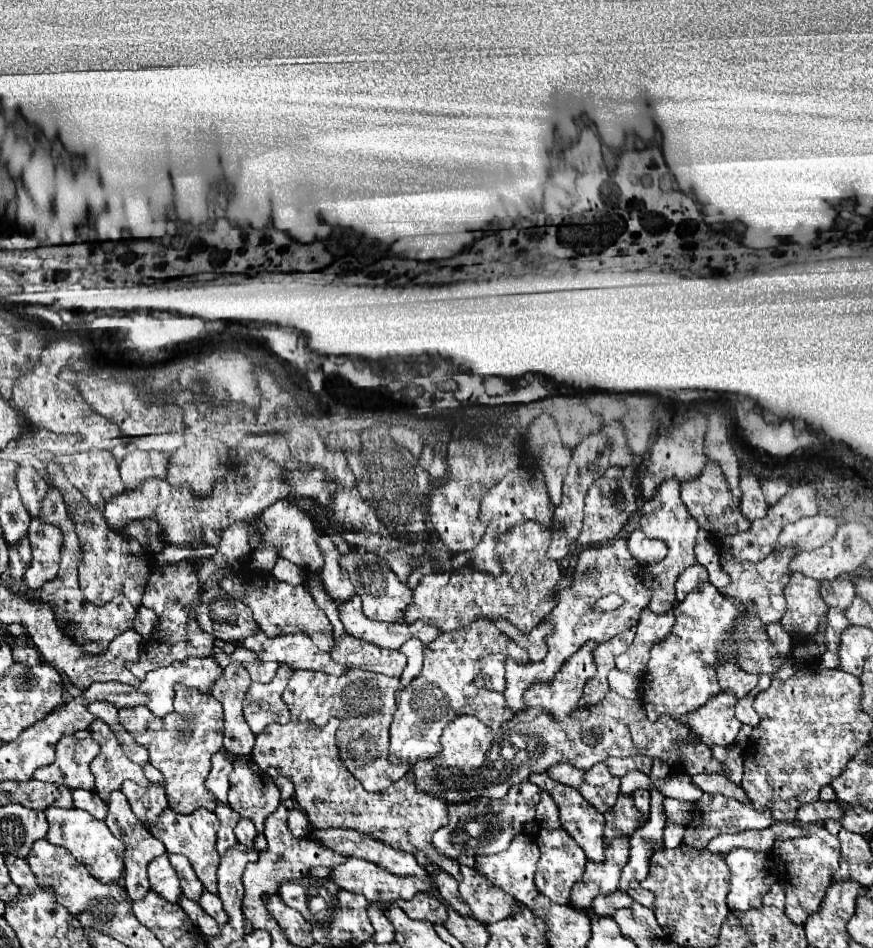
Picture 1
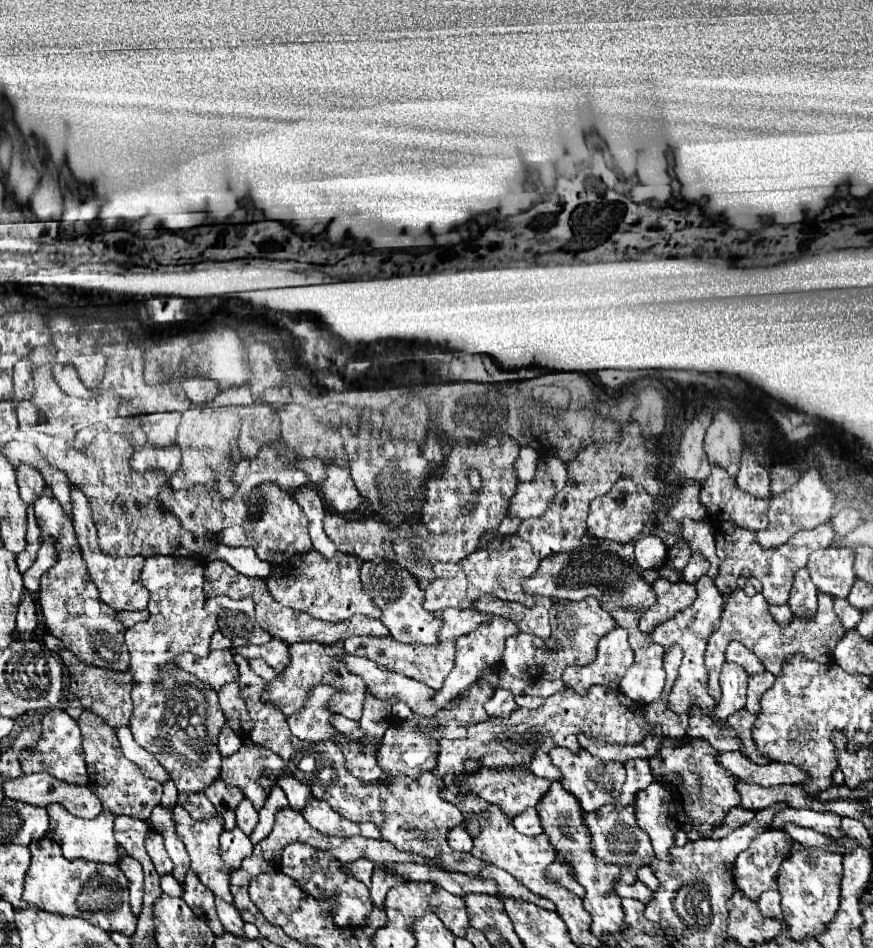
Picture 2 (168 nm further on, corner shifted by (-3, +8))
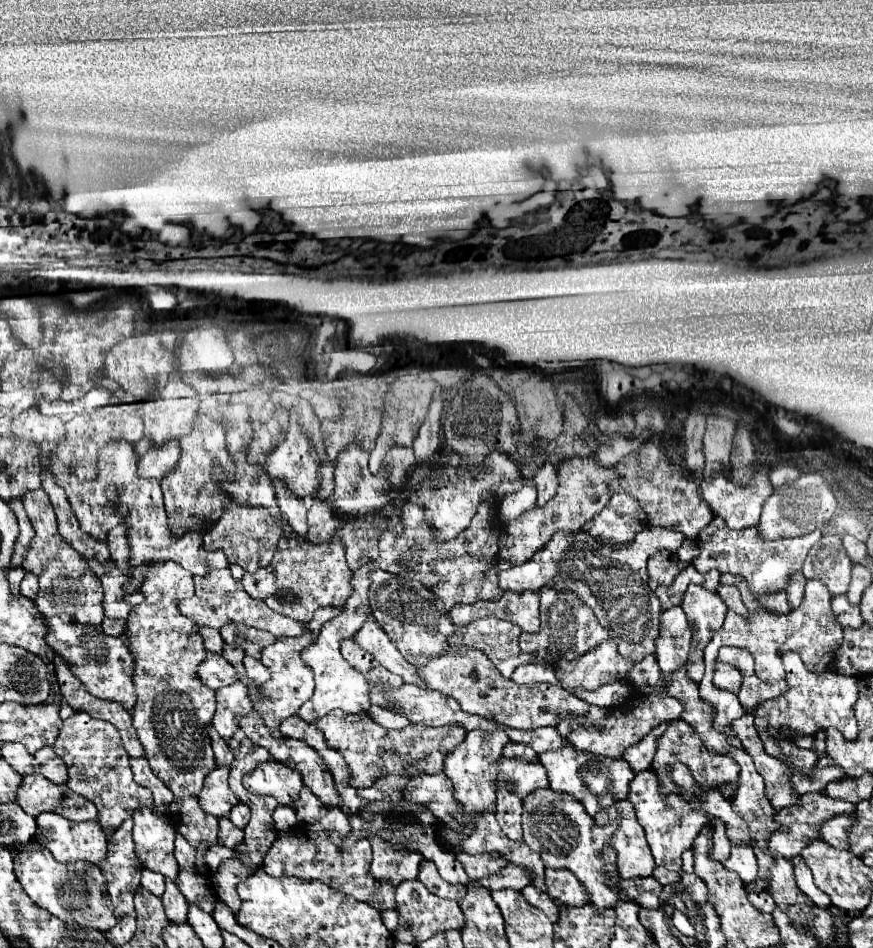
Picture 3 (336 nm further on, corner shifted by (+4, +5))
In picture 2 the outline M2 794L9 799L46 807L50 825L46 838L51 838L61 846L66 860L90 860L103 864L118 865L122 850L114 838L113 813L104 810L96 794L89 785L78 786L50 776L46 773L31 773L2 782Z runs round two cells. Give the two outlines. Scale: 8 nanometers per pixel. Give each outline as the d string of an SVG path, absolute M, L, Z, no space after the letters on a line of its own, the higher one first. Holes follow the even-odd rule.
M31 773L16 779L2 782L2 794L9 799L32 804L33 806L46 807L49 804L61 804L74 816L82 819L96 818L102 812L103 806L89 785L78 786L50 776L46 773Z
M52 803L46 806L50 818L50 825L46 838L51 838L61 846L61 851L66 860L90 860L103 864L118 865L122 857L122 850L114 838L113 813L109 810L102 810L96 818L82 819L71 814L61 804Z

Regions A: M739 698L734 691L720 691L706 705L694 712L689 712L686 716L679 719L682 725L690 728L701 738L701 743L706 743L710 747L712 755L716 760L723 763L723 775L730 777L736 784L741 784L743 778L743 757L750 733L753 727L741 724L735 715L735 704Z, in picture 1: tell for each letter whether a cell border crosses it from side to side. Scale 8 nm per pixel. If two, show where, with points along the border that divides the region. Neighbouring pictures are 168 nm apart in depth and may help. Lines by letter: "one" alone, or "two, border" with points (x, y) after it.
A: two, border (743, 725), (739, 729), (736, 739), (730, 745), (713, 745), (710, 748)

